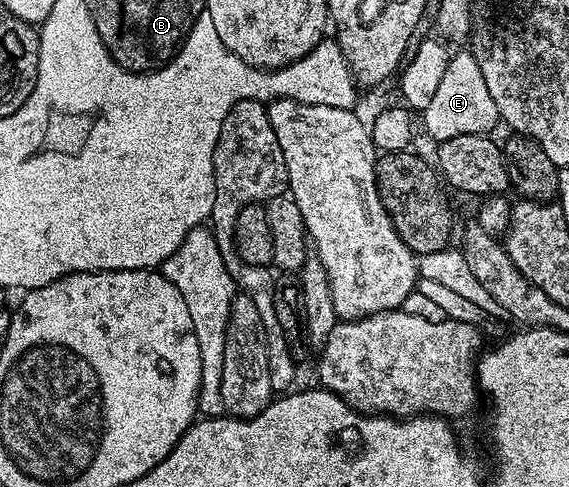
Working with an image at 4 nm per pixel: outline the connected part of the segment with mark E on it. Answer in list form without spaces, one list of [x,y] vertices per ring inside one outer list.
[[[472,51],[455,52],[450,57],[439,87],[427,109],[421,112],[421,118],[423,118],[426,135],[438,142],[465,133],[488,135],[497,124],[500,125],[502,119],[498,106],[488,93],[482,70],[479,69]]]

